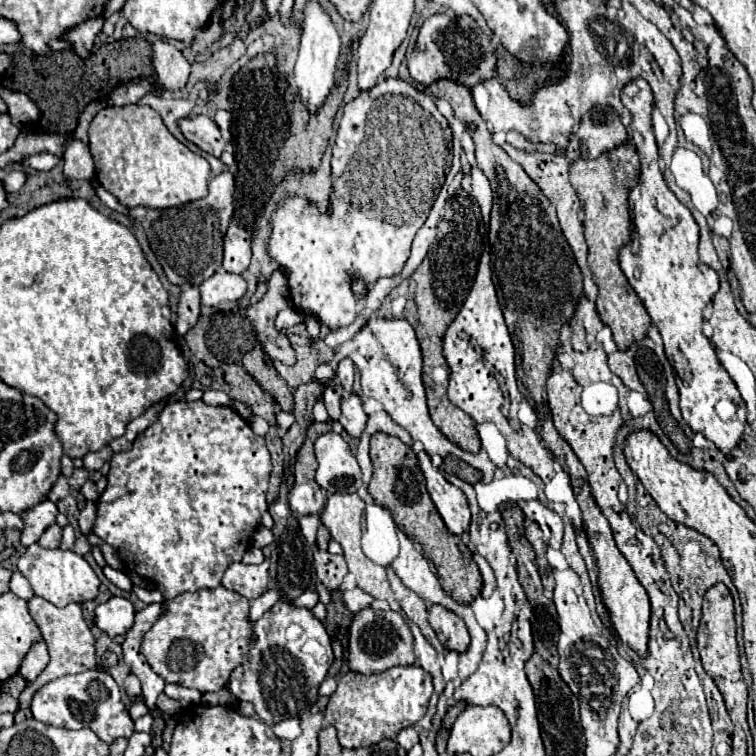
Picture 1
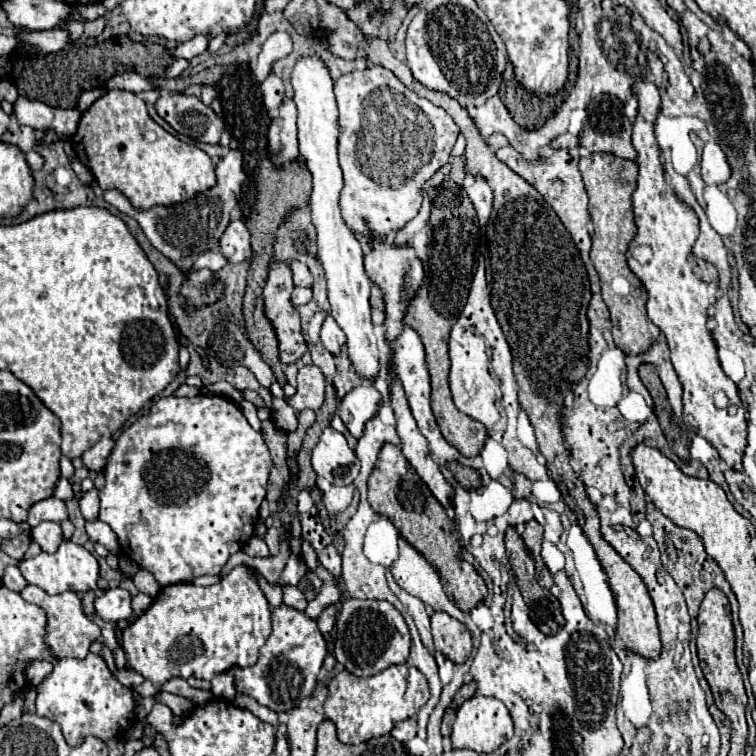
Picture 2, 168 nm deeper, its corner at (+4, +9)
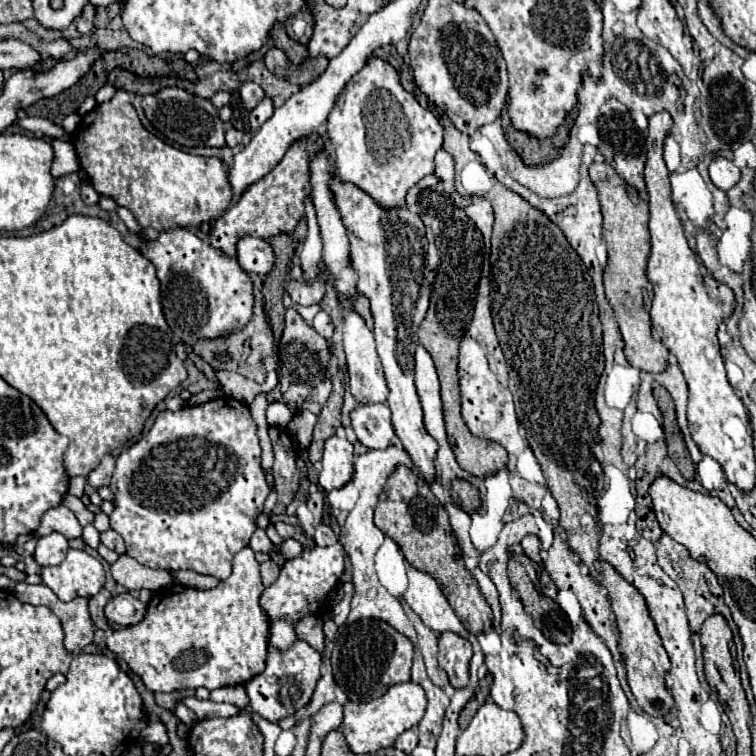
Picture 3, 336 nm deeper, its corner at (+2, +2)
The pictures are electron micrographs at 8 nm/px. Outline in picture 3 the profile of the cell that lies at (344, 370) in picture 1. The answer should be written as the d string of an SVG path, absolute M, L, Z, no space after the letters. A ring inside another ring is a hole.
M319 310L317 316L313 318L313 328L315 328L323 338L331 338L331 336L333 336L331 316L329 316L325 310Z

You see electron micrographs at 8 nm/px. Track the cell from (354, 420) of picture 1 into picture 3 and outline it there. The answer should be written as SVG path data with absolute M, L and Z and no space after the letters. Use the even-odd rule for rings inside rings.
M387 404L359 406L351 412L351 424L359 442L373 450L383 450L395 442L391 410Z

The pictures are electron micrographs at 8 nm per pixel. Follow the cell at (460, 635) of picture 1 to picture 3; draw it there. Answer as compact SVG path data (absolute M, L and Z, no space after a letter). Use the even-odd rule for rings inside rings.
M457 634L439 636L439 666L447 672L453 688L465 688L469 684L469 660L473 650L469 642Z

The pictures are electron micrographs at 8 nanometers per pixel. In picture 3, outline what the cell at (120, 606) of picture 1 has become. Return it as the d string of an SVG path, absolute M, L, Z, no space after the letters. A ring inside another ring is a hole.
M129 592L113 596L105 606L107 620L121 626L131 626L141 622L145 612L147 612L147 606L139 598L133 598Z

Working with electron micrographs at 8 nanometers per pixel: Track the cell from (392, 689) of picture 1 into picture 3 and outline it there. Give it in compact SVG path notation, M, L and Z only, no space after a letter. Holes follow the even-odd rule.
M413 682L395 684L381 698L377 698L373 702L367 702L367 704L347 702L343 706L345 718L343 718L343 724L341 724L339 730L343 732L349 748L355 754L377 752L381 748L393 746L393 742L399 734L403 734L405 730L419 724L419 720L425 714L425 702L427 702L427 698L425 698L425 690L421 690L421 686L417 686Z

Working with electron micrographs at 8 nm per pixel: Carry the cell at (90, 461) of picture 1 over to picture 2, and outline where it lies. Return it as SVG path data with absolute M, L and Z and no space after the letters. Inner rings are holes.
M101 439L97 445L89 447L85 453L83 453L83 463L89 471L101 471L107 463L107 455L111 453L111 447L113 447L113 439Z

